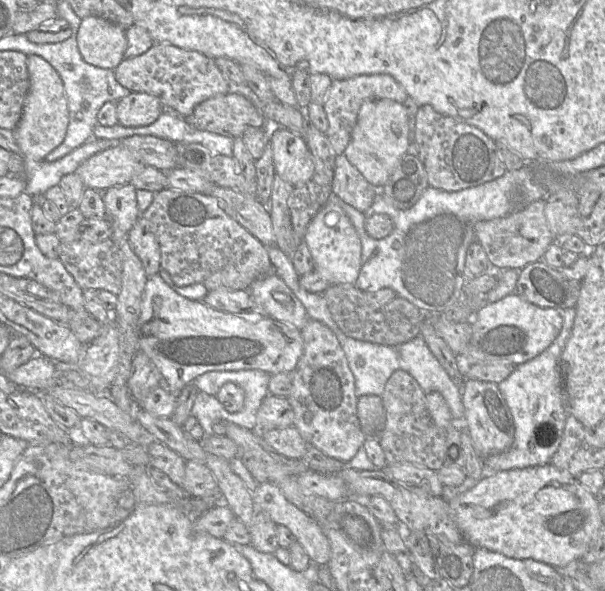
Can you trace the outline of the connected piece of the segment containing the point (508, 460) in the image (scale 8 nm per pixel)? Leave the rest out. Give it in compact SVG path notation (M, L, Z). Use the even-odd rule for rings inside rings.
M574 307L557 310L562 315L563 326L553 343L538 356L517 365L506 379L497 384L513 417L514 441L507 451L482 459L484 475L485 472L546 465L559 448L569 415L563 388L561 358L572 332L576 310Z

